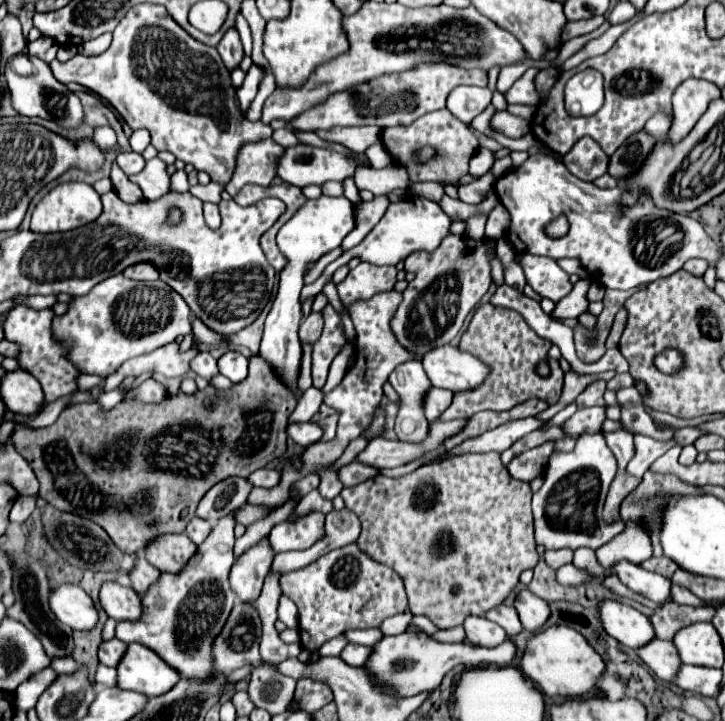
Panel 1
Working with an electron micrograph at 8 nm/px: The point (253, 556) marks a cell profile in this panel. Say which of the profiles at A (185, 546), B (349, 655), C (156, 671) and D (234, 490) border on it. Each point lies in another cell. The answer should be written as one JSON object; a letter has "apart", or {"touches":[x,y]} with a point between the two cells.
{"A":"apart","B":"apart","C":"apart","D":"apart"}

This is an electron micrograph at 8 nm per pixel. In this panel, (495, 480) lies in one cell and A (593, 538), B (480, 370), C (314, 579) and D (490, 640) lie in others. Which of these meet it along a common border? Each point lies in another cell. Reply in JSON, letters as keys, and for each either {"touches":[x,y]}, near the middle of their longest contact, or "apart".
{"A":{"touches":[532,519]},"B":"apart","C":{"touches":[389,568]},"D":{"touches":[469,615]}}

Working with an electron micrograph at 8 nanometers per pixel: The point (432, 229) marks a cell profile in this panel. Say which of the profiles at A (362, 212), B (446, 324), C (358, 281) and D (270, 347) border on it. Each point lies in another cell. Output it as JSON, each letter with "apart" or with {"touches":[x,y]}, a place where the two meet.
{"A":{"touches":[369,231]},"B":{"touches":[426,250]},"C":{"touches":[376,264]},"D":{"touches":[300,292]}}

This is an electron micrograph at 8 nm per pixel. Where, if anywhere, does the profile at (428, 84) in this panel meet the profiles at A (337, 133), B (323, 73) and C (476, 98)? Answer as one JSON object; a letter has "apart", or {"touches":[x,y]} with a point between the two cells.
{"A":{"touches":[349,126]},"B":{"touches":[390,73]},"C":{"touches":[464,85]}}

